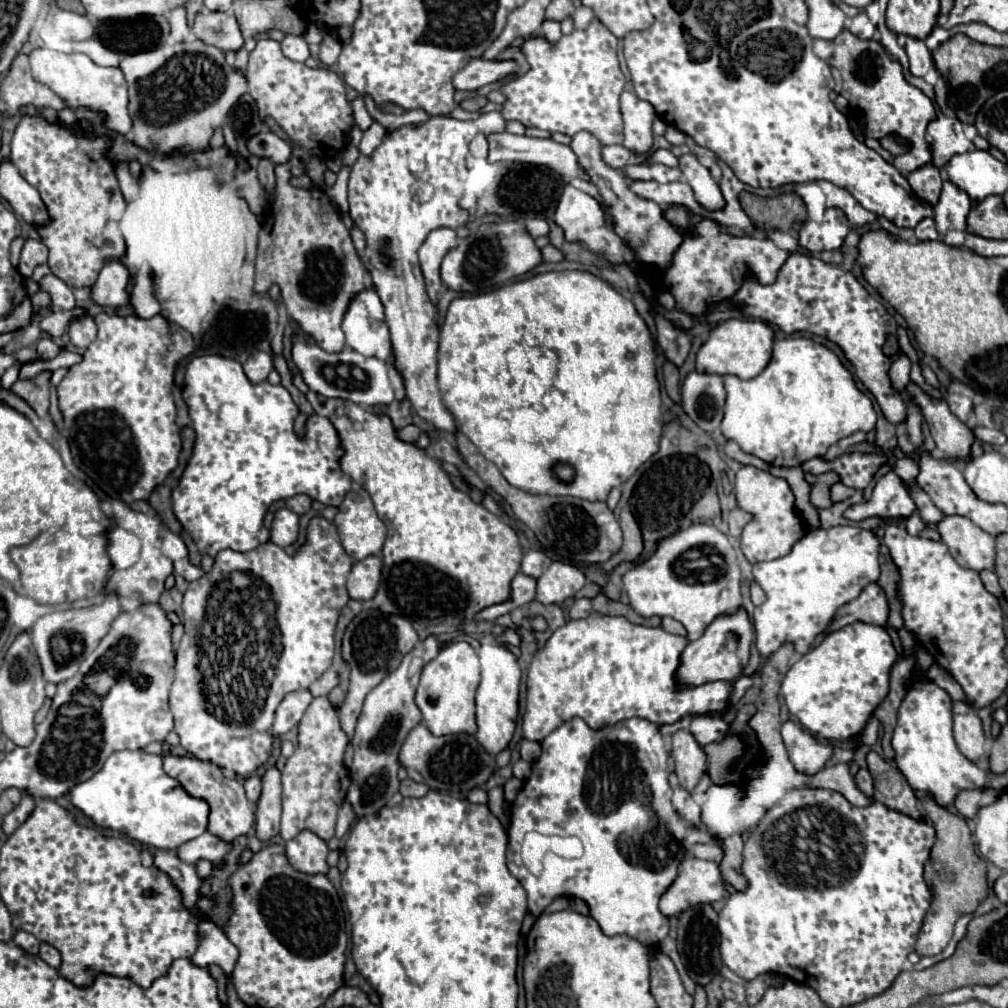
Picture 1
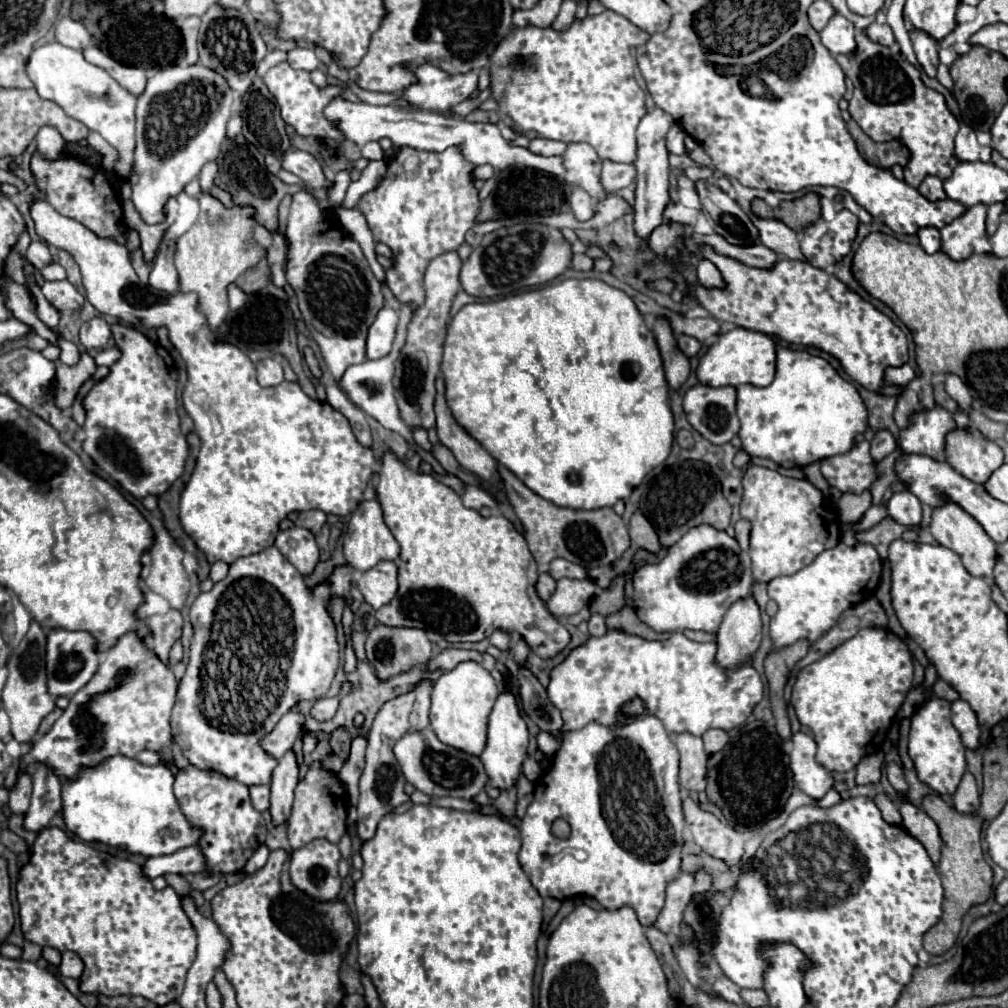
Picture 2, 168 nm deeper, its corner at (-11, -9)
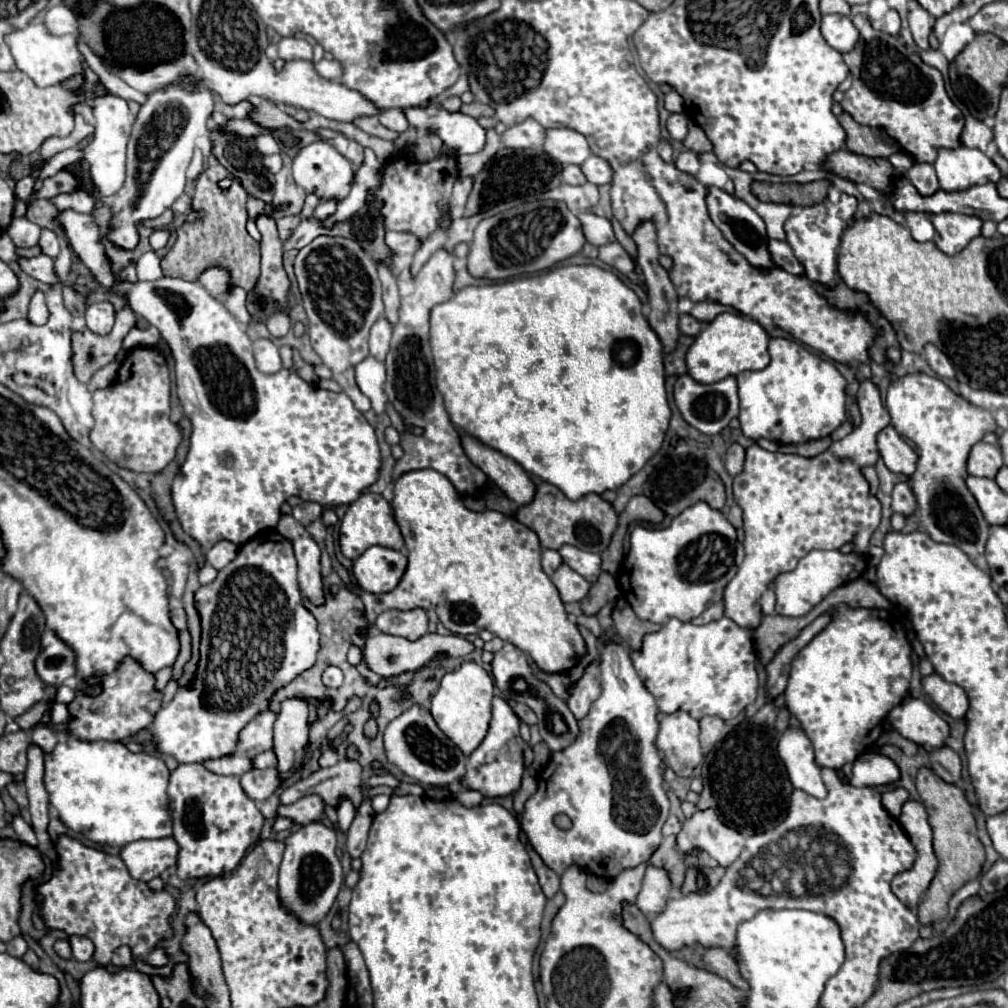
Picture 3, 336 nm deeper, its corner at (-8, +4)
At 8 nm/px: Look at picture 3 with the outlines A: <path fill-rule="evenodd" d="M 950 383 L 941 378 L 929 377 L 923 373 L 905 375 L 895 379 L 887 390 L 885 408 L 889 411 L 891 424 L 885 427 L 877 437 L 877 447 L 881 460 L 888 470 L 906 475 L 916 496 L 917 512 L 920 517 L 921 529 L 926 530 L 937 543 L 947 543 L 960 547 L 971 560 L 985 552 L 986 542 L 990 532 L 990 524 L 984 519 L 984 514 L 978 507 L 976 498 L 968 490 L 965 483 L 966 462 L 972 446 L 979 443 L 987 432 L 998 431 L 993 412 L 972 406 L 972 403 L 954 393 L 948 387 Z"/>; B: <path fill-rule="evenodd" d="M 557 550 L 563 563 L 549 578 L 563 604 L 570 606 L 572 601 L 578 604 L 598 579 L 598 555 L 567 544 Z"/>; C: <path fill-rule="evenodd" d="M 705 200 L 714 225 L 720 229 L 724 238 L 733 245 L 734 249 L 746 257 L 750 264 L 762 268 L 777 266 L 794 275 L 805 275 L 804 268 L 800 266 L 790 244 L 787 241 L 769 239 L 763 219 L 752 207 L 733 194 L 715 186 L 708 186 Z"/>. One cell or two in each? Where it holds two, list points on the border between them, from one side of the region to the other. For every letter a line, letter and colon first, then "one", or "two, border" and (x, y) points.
A: two, border (890, 424), (917, 454), (916, 468), (911, 478)
B: two, border (563, 563), (570, 566), (590, 584)
C: two, border (769, 239), (766, 246), (767, 253), (775, 265)

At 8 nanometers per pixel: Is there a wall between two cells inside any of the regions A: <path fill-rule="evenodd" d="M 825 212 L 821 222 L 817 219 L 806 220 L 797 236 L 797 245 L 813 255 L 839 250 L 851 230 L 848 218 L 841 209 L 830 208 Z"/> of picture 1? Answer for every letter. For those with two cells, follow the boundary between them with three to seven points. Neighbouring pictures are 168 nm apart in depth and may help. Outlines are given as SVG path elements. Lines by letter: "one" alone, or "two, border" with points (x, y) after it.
A: one

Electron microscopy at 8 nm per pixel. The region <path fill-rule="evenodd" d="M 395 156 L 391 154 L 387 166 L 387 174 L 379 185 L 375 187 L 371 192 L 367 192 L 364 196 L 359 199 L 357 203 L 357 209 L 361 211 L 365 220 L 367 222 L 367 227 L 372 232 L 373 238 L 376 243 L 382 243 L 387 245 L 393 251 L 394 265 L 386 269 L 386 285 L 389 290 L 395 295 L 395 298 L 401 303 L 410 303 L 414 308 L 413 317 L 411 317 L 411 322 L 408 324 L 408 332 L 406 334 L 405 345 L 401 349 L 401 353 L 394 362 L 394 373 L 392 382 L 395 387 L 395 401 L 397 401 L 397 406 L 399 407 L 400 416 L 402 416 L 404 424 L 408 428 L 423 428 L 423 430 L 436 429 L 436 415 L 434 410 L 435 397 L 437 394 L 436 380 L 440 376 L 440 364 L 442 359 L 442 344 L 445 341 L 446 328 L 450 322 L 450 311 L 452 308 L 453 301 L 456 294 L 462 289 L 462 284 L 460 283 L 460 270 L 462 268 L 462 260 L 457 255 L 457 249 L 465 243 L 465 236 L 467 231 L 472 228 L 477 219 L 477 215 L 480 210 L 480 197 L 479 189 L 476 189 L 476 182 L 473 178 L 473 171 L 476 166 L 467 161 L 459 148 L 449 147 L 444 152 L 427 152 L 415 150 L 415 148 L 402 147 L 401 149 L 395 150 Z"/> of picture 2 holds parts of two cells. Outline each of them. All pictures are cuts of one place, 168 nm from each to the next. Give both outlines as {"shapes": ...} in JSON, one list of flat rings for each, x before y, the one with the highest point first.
{"shapes":[[[402,147,391,154,387,174,379,185,359,199,361,211,376,243,387,245,393,251,394,265,386,269,386,285,401,303,410,303,414,309,423,304,425,289,423,277,433,258,457,251,465,243,467,231,472,228,480,210,479,189,473,178,476,166,467,161,459,148,449,147,444,152,427,152]],[[456,251,443,253,431,260,423,277,425,289,423,304,414,309,413,317,408,324,405,345,394,362,392,382,395,387,395,401,404,424,410,429,423,428,427,431,436,429,434,410,437,394,436,380,441,374,442,344,450,322,450,311,456,294,462,289,461,268,462,260]]]}

